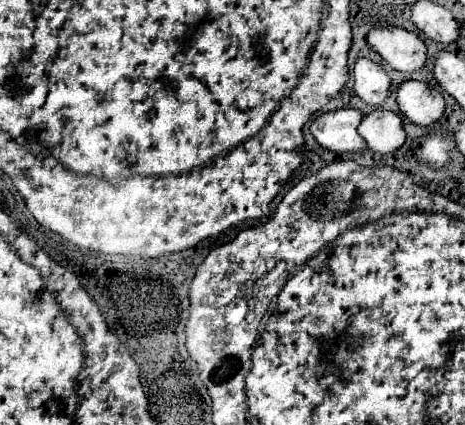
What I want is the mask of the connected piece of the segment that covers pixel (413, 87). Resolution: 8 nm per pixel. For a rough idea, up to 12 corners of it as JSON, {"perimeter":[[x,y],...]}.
{"perimeter":[[408,80],[398,90],[400,112],[418,126],[444,116],[444,94]]}

